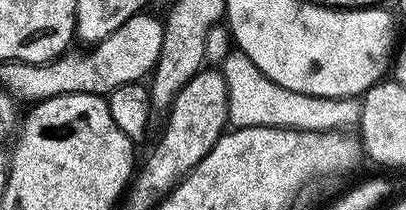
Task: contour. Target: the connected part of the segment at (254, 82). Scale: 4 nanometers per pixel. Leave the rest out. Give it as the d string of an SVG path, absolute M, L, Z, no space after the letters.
M232 49L219 64L219 70L227 81L229 98L229 123L239 127L286 127L296 131L333 131L349 129L349 126L361 122L361 99L332 99L317 97L307 93L297 93L295 89L283 89L275 85L247 57L247 53Z

